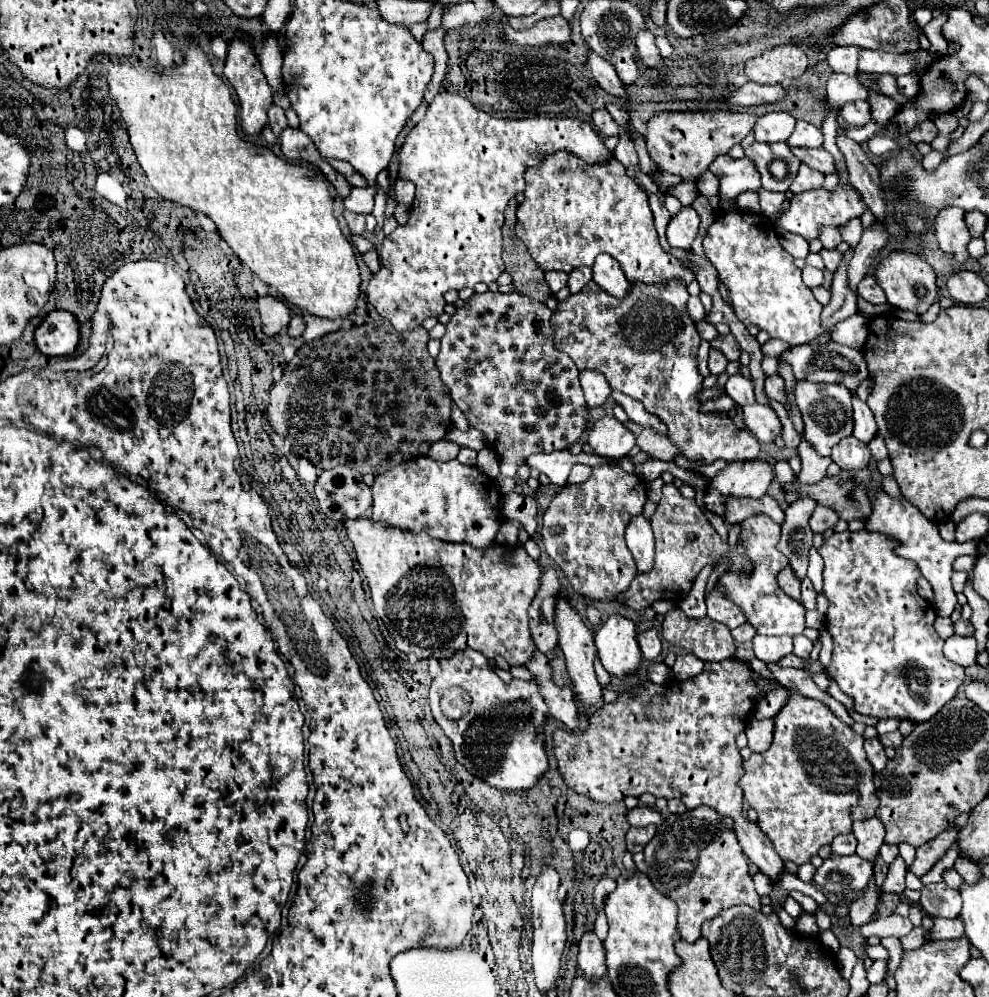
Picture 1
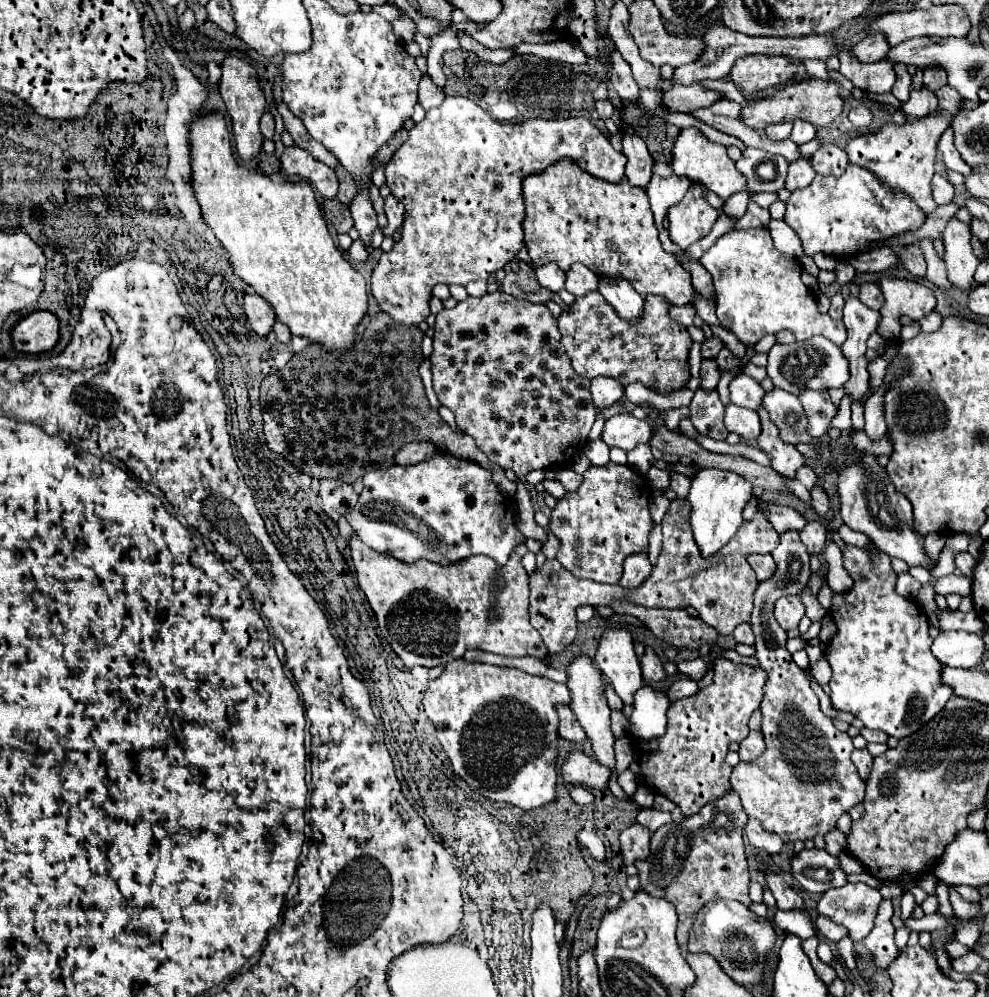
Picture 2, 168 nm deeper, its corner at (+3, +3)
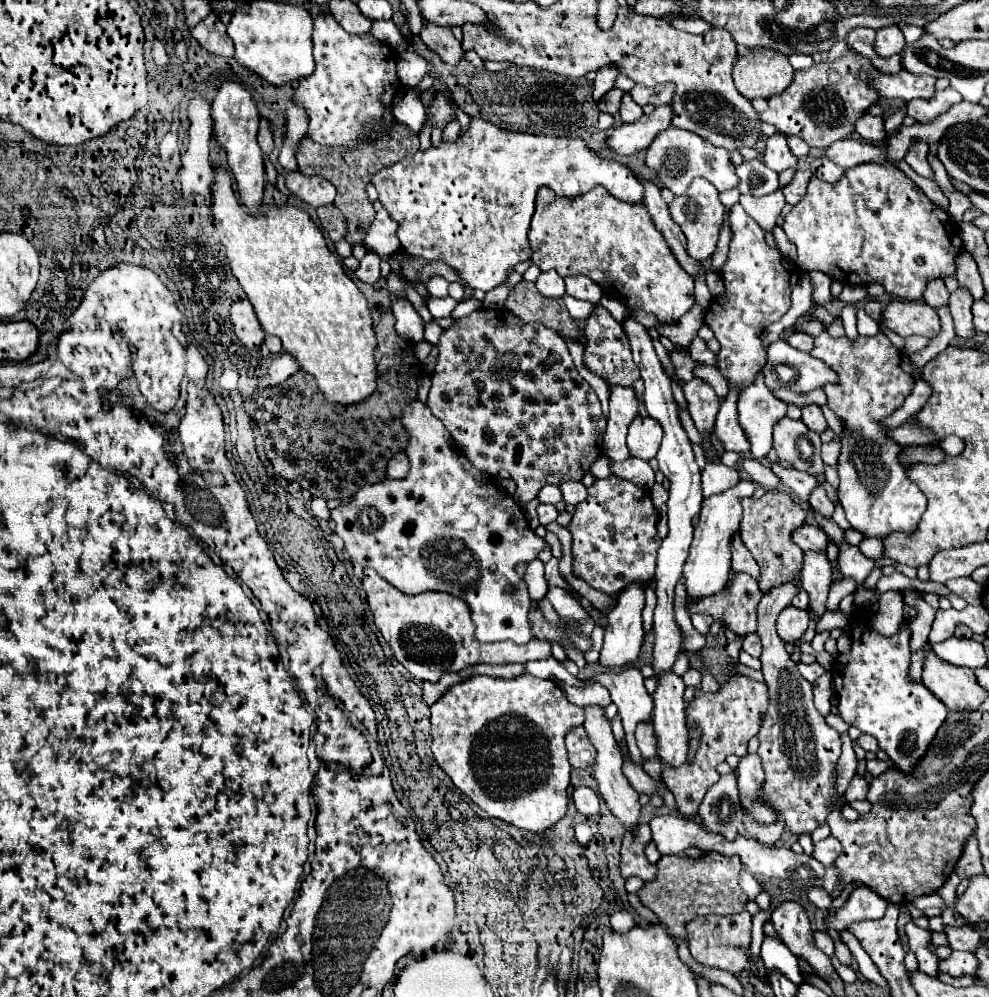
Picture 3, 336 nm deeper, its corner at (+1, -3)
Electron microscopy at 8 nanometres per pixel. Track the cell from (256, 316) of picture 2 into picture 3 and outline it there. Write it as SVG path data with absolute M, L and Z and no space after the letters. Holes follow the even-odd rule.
M238 299L236 303L232 303L230 321L232 321L232 329L234 329L236 337L238 337L238 341L246 349L258 349L262 345L264 331L260 327L248 299Z

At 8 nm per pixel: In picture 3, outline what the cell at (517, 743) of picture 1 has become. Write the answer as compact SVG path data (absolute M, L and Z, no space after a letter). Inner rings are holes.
M520 675L514 679L472 677L466 683L454 685L430 707L430 714L431 750L436 763L488 817L530 833L542 833L566 815L570 763L564 737L570 729L584 723L584 709L570 703L560 685L532 675Z

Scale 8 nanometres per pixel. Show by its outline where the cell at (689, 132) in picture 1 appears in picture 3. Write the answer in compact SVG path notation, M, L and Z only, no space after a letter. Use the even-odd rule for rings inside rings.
M848 53L832 63L820 61L810 69L796 71L792 85L782 95L768 99L762 121L774 125L784 135L802 137L810 147L826 149L834 141L850 137L854 123L880 101L878 91L870 87L870 79L874 79L874 75L866 75Z

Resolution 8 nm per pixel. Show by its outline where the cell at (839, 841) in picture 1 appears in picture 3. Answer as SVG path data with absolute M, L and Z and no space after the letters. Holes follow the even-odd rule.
M830 835L830 837L826 837L826 839L822 839L820 843L814 845L812 857L818 859L822 865L832 865L834 859L840 855L840 851L842 851L842 845L838 843L836 837Z

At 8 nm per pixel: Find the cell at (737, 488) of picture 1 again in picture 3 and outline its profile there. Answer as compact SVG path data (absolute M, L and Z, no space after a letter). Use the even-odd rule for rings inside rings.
M740 481L736 487L728 489L726 493L720 493L720 495L714 495L714 497L708 497L708 499L702 501L702 511L698 515L698 523L696 523L696 529L694 529L694 541L690 545L690 555L688 555L686 565L684 565L686 593L688 593L688 597L694 603L698 599L710 597L710 595L714 595L714 593L718 593L718 591L724 589L726 579L728 579L728 571L730 571L730 539L732 539L734 531L738 531L740 517L742 517L742 505L740 505L740 501L744 497L752 497L754 495L754 489L756 489L756 485L752 481Z

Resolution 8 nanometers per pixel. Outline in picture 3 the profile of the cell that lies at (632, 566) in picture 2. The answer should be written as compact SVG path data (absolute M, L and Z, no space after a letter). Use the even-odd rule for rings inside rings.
M634 583L620 593L616 607L608 613L604 645L602 645L600 659L598 659L600 665L604 665L604 667L626 667L626 665L632 665L638 659L642 641L644 641L642 609L644 609L644 589L642 589L640 583Z

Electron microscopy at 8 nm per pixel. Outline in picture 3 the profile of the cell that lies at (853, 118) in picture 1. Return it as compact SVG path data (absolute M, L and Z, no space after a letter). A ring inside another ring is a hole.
M866 113L862 119L856 121L856 133L858 133L864 141L880 143L880 139L886 137L886 133L884 133L884 119Z

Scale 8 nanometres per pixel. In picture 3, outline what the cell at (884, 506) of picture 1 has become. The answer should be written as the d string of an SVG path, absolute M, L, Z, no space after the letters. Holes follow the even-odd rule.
M822 331L814 339L814 349L810 353L838 375L838 383L826 385L824 393L828 397L828 407L844 425L838 439L842 443L838 455L838 497L846 519L852 529L866 533L866 537L876 533L886 537L892 531L914 531L926 511L926 497L918 485L908 479L906 465L898 461L904 447L890 439L890 429L880 423L902 407L914 387L914 379L900 369L900 351L882 333L874 337L860 335L850 341L848 337L832 337L828 331Z

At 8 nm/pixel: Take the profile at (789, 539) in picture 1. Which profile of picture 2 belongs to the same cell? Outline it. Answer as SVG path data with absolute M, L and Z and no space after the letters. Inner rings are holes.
M780 533L780 543L772 551L772 557L778 569L772 579L758 585L750 619L756 635L756 659L768 673L764 701L760 703L766 751L756 761L740 761L732 769L730 785L740 795L748 817L756 817L766 831L780 835L784 843L796 843L826 835L836 827L838 817L862 803L864 779L860 779L850 759L854 751L852 737L838 731L832 719L820 711L808 677L786 649L786 631L780 629L772 615L778 597L800 593L812 577L810 555L800 541L800 533Z

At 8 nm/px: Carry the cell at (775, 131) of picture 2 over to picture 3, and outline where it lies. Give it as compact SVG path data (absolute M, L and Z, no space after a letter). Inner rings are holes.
M782 133L772 135L766 141L766 151L762 155L762 161L766 163L766 167L770 167L776 173L782 173L786 169L794 169L798 163L798 159L794 155L790 155L786 135L782 135Z

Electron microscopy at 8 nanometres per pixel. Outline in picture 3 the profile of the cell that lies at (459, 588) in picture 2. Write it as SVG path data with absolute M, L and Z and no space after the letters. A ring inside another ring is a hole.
M372 569L364 571L362 587L366 591L366 601L372 609L372 617L374 617L378 631L384 635L386 643L392 647L398 663L402 663L416 679L436 683L444 673L460 671L468 665L526 663L532 659L552 657L552 647L536 639L532 639L526 645L516 645L510 641L480 643L474 637L474 623L470 619L468 605L462 599L452 597L448 593L428 591L428 593L410 597L398 591L396 587L392 587L386 579L382 579Z

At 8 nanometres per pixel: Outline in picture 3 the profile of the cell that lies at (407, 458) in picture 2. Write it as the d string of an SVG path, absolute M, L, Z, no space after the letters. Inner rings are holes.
M400 451L400 453L396 453L390 461L388 461L388 465L386 465L386 477L388 479L404 479L406 477L406 473L408 473L408 459L406 459L406 455Z

